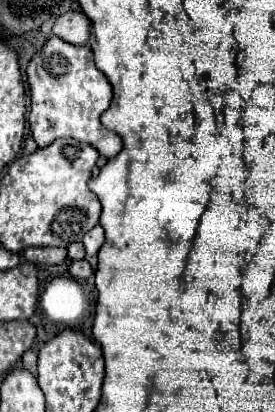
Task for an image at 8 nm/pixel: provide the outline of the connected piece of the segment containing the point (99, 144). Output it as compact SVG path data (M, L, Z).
M50 37L40 53L28 65L30 83L30 129L38 147L50 145L54 139L72 137L76 141L96 147L108 159L122 149L122 139L100 123L100 115L112 101L110 81L96 69L92 49L88 45L72 45L60 37Z

